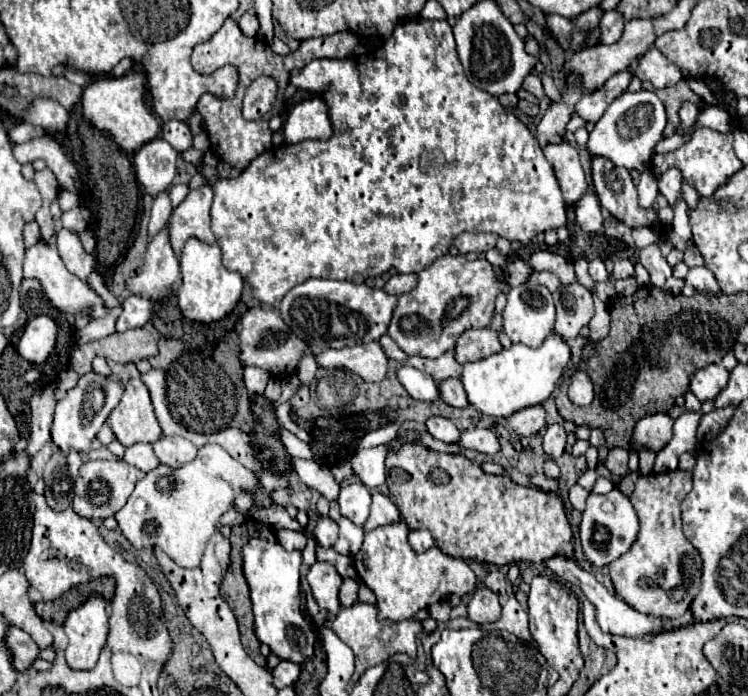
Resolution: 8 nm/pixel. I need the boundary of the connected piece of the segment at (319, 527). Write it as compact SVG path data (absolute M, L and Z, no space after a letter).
M320 518L318 524L314 526L314 530L304 528L302 530L306 536L312 534L312 540L322 546L322 548L330 548L334 546L334 542L338 540L338 524L332 518Z

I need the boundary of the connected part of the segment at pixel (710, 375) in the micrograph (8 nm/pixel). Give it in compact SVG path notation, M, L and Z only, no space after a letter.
M710 364L694 374L690 382L690 392L694 392L700 402L714 400L716 394L720 394L720 390L724 390L724 386L728 384L728 378L730 374L722 364Z

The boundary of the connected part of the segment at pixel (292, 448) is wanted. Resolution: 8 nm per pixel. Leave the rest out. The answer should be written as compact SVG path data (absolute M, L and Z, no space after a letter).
M280 426L280 428L278 428L278 434L280 434L280 440L282 440L284 450L286 450L290 456L298 456L298 458L312 460L310 446L308 446L306 442L302 442L296 434L292 434L292 432L290 432L290 430L286 430L284 426Z

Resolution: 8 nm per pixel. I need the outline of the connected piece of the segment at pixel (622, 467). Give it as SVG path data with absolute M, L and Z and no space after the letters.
M612 448L606 458L606 468L612 474L624 478L628 474L628 450L626 448Z

